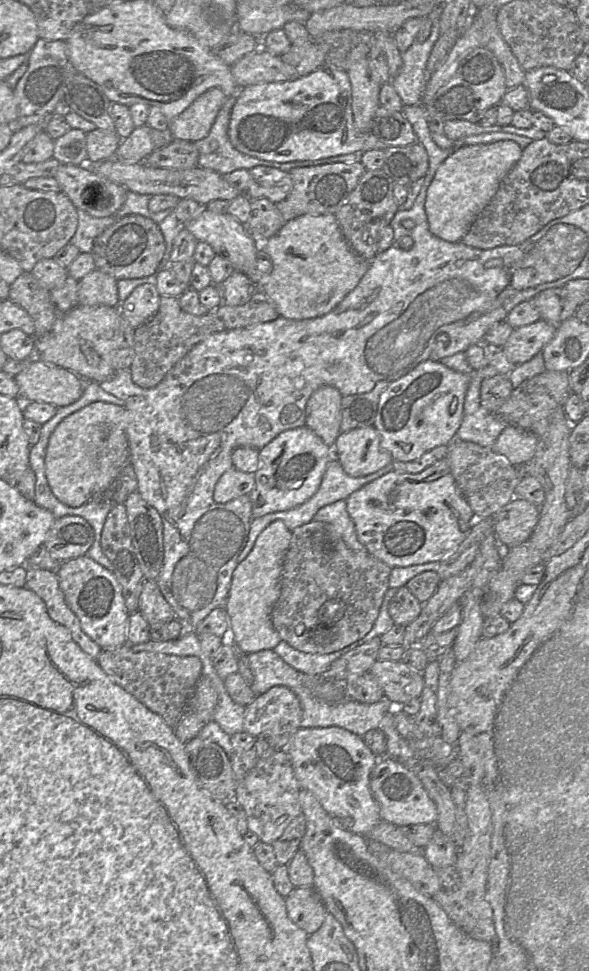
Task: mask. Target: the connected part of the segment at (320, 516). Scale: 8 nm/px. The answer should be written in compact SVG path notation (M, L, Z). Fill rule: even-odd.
M338 500L320 508L313 520L331 524L349 548L357 551L365 550L357 537L355 525L346 509L345 500Z

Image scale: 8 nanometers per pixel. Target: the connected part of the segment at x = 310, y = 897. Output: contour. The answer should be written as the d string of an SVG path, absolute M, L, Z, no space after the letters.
M313 886L295 887L285 901L291 921L308 935L313 934L321 927L328 913Z

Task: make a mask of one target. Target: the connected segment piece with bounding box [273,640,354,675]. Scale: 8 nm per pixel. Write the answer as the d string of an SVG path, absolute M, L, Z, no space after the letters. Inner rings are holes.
M281 640L273 650L295 670L307 675L323 675L336 659L352 649L354 648L338 650L329 654L312 654L299 651Z

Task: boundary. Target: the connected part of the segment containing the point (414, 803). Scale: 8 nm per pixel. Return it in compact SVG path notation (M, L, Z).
M380 757L370 773L370 788L379 805L380 817L397 827L414 824L435 825L438 817L436 804L429 797L421 781L399 760Z

